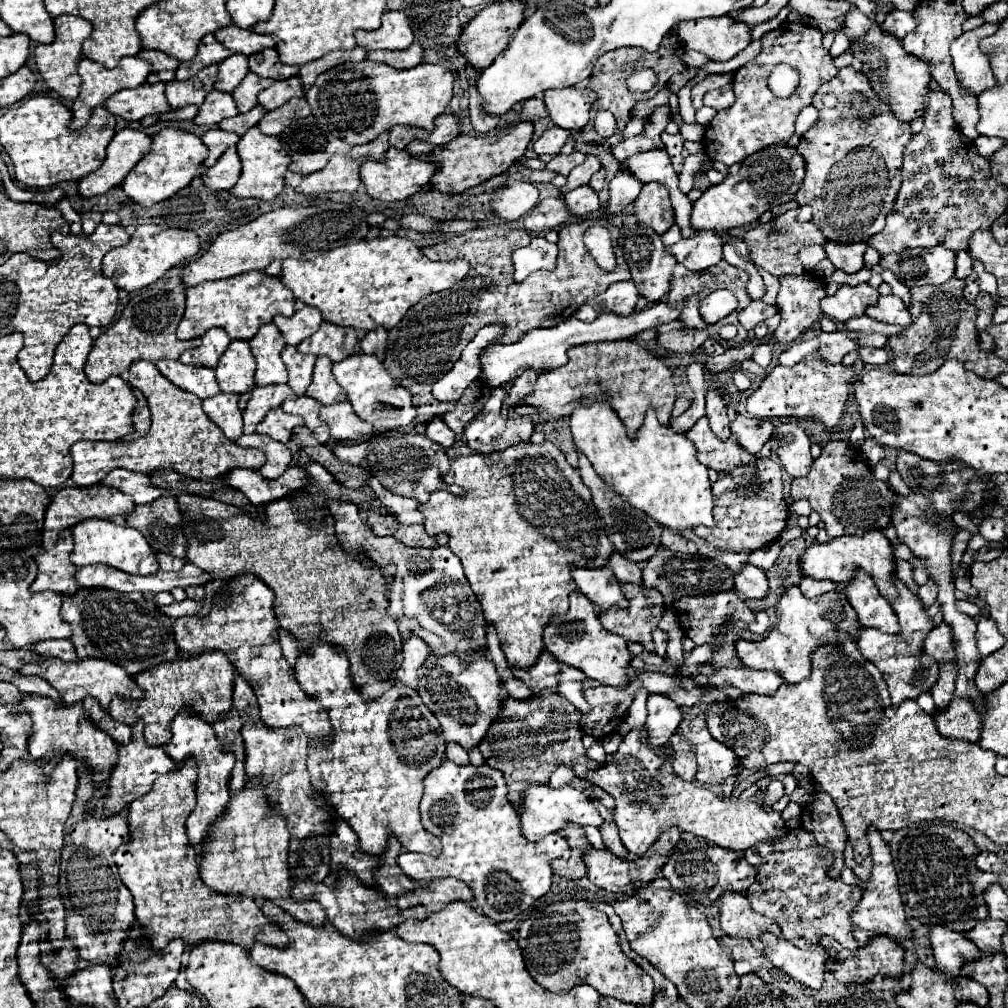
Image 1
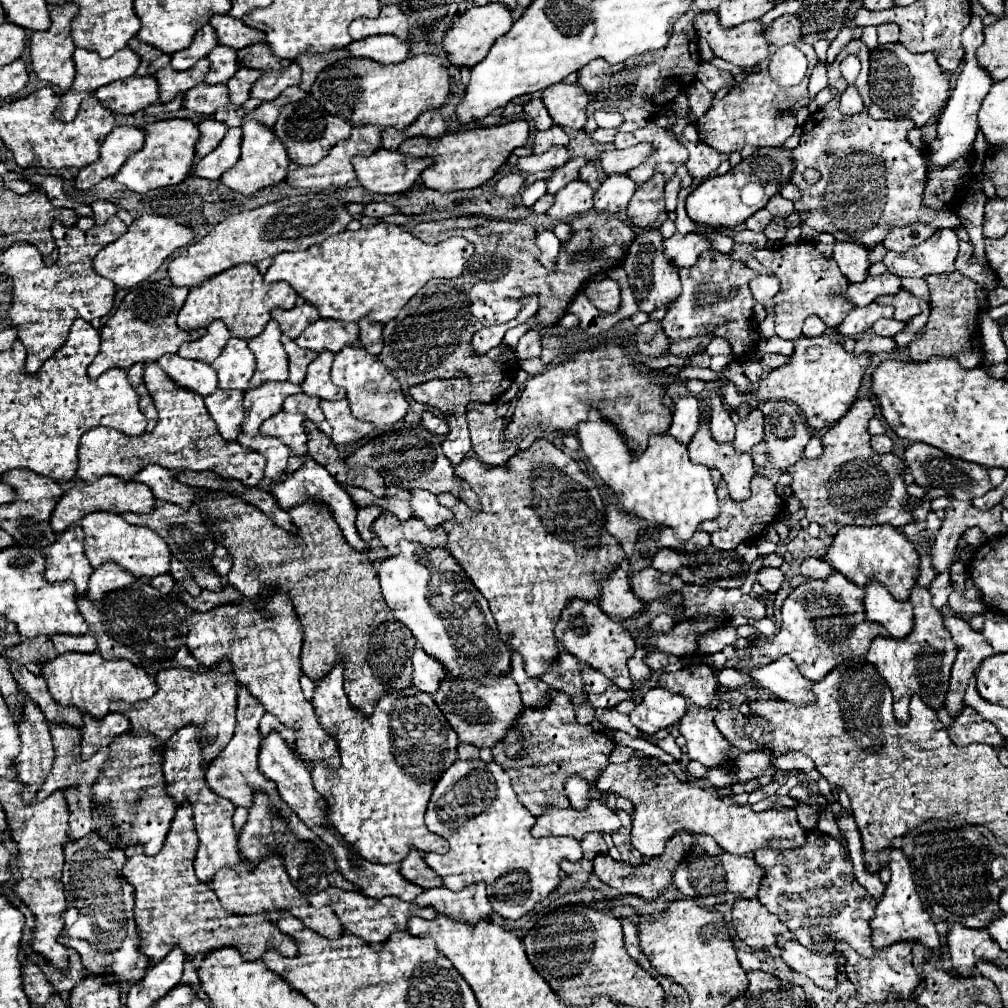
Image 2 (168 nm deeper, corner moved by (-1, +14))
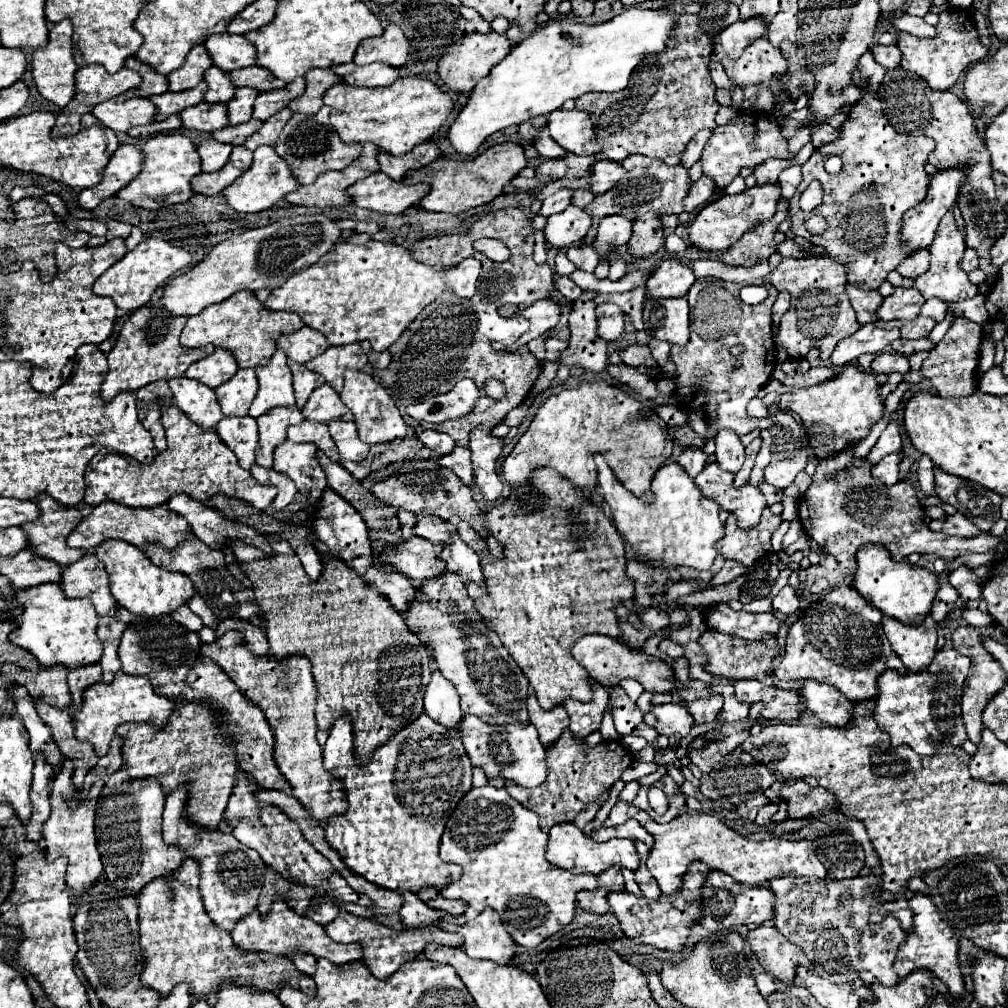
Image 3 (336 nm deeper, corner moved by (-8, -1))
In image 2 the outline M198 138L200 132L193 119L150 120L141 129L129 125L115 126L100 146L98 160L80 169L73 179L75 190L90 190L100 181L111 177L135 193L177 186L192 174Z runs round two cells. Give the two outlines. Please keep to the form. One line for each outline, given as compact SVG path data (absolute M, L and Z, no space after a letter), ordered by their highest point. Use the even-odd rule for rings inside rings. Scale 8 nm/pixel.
M193 119L150 120L141 128L145 135L143 148L129 158L115 176L116 182L135 193L145 193L164 187L177 186L192 174L196 163L195 145L200 132Z
M115 126L100 146L96 162L80 169L74 181L76 191L87 191L100 181L115 176L120 167L143 148L145 135L134 126Z

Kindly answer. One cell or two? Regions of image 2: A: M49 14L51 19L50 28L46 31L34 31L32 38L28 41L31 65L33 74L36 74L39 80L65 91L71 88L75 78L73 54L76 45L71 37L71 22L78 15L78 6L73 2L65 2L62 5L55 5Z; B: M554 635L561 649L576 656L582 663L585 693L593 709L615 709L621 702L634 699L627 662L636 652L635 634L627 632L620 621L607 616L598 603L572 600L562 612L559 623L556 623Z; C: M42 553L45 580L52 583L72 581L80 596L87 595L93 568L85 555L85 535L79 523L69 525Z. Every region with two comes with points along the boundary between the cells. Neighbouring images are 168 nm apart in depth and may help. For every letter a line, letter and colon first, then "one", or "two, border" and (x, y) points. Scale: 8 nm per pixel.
A: one
B: two, border (582, 665), (587, 664), (590, 667), (594, 667), (617, 686), (630, 691)
C: one

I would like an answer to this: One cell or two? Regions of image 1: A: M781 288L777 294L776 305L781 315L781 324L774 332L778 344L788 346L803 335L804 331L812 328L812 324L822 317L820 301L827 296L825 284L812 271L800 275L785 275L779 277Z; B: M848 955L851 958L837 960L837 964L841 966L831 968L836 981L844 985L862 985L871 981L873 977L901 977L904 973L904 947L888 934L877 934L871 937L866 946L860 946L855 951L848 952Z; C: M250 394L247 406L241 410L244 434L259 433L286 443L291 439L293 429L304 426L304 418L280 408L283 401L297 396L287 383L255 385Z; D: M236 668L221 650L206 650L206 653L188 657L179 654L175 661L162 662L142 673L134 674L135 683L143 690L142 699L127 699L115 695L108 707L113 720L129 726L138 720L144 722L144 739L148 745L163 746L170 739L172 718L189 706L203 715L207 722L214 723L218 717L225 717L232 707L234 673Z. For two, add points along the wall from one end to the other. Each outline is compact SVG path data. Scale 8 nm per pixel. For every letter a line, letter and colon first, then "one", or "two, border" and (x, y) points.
A: one
B: one
C: two, border (279, 407), (272, 408), (262, 418), (255, 426), (256, 432)
D: one

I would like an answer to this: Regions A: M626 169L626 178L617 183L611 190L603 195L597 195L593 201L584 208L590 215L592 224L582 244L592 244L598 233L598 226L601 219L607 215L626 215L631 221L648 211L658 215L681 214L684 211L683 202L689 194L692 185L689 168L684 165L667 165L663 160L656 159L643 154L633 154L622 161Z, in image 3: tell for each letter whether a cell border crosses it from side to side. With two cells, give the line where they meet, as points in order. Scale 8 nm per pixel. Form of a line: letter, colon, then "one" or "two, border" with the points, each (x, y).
A: one

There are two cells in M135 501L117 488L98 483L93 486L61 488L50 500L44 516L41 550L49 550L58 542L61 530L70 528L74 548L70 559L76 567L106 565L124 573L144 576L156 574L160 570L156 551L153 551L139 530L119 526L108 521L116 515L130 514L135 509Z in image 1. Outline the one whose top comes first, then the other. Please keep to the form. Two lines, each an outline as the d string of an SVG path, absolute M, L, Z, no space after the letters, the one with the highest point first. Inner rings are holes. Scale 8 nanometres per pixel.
M98 483L93 486L61 488L50 500L44 516L41 550L49 550L58 542L61 530L75 527L78 522L89 518L109 519L116 515L130 514L135 509L135 501L117 488Z
M89 518L70 527L74 539L74 548L70 559L76 567L87 565L106 565L124 573L144 576L156 574L160 570L156 551L153 551L139 530L128 526L119 526L108 519Z

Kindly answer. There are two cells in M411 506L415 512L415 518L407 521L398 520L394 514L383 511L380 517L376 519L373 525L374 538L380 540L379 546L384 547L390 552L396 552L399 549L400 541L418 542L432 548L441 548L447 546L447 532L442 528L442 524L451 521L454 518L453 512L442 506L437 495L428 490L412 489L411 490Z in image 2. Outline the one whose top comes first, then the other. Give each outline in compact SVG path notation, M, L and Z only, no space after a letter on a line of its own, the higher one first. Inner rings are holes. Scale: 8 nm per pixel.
M412 489L411 506L415 517L420 518L431 529L442 527L442 524L454 518L453 512L442 506L437 495L428 492L428 490Z
M383 511L373 525L374 538L380 540L379 546L390 552L399 549L400 541L418 542L432 548L447 546L447 532L444 528L431 529L420 518L412 518L407 521L398 520L394 514Z

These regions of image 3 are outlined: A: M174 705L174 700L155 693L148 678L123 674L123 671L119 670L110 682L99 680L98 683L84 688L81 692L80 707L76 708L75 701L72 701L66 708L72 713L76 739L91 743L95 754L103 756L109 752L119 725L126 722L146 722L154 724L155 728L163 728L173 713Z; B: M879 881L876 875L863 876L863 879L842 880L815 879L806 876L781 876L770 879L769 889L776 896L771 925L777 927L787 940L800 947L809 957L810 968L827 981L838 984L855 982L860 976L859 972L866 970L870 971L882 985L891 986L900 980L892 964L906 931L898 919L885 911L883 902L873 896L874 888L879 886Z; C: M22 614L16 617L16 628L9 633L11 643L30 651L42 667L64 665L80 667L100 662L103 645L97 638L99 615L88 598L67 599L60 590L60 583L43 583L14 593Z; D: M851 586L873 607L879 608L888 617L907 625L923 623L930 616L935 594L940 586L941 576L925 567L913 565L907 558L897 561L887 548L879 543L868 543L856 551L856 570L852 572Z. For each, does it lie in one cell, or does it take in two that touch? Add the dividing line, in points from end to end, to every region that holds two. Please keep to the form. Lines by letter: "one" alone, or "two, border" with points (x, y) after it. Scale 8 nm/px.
A: one
B: one
C: one
D: one

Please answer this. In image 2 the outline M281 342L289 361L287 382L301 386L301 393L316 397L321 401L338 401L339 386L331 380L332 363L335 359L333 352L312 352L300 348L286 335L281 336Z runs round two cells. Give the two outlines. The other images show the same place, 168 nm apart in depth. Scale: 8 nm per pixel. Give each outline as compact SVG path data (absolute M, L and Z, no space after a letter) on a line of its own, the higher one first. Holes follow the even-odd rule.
M286 335L281 336L281 342L289 361L289 375L287 382L292 384L302 384L306 377L308 365L317 358L318 353L305 348L300 348L295 343L295 339L291 339Z
M324 351L318 353L317 358L308 365L304 381L299 384L302 388L301 393L316 397L321 401L338 401L341 388L333 384L331 380L334 359L335 354L333 352Z

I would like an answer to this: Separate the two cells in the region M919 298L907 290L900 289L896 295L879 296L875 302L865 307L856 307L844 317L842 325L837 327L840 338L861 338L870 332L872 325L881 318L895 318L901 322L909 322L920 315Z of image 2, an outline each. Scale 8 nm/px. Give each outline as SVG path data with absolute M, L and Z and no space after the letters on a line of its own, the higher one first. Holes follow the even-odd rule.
M900 289L896 295L879 296L876 299L877 304L888 305L894 307L893 318L901 322L909 322L911 318L920 315L919 298L907 290Z
M872 302L865 307L856 307L844 317L842 325L837 327L840 338L861 338L870 332L872 325L881 318L890 319L894 315L894 307Z

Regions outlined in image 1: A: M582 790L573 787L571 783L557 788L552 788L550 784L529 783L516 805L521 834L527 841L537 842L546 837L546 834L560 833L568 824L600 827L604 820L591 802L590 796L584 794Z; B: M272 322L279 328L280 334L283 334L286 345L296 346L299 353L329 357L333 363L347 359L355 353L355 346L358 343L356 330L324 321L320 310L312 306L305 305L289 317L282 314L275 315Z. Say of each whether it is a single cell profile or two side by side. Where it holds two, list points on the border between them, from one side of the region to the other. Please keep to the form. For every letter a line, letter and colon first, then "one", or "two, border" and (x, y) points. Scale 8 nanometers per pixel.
A: one
B: two, border (323, 320), (313, 333), (305, 337), (296, 346)

